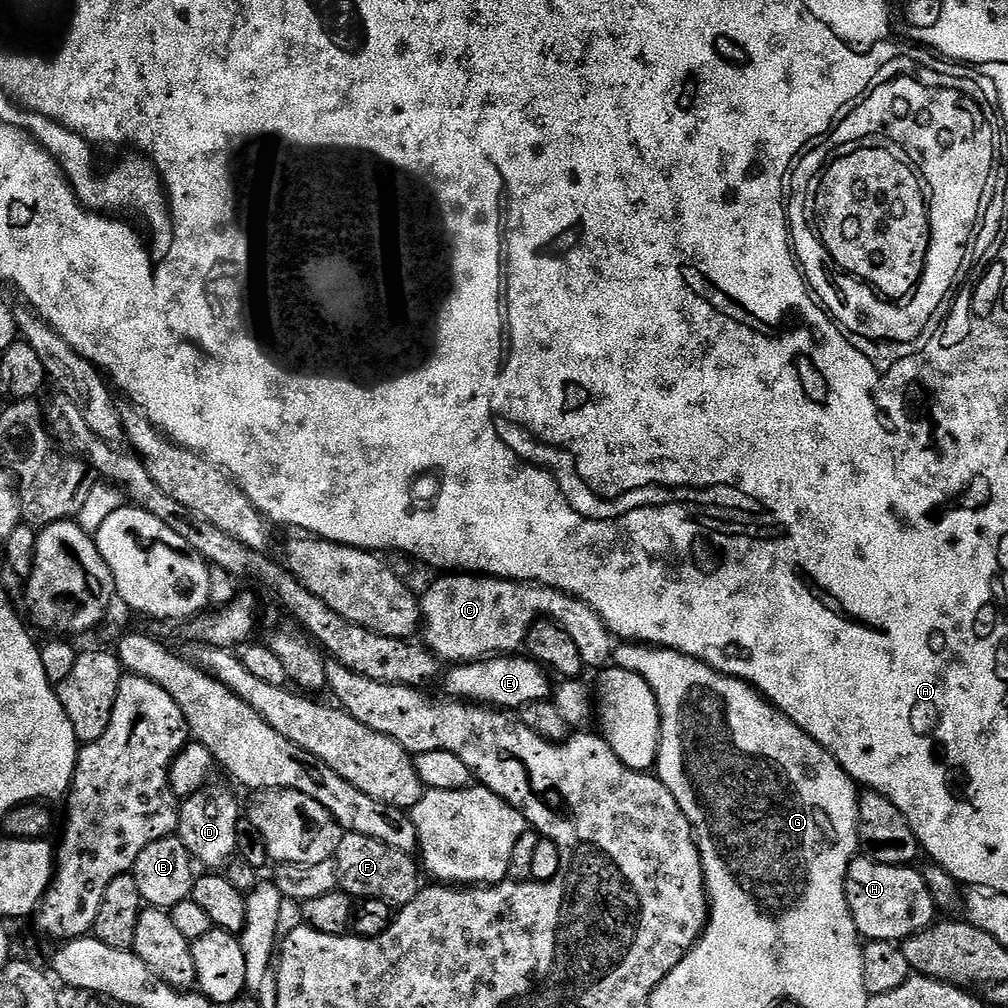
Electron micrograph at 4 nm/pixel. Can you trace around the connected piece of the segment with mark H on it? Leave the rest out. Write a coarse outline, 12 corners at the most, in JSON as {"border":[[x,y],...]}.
{"border":[[850,862],[865,941],[906,941],[938,916],[923,871]]}

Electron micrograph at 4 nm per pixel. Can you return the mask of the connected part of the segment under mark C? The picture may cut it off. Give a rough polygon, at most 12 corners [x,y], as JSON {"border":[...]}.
{"border":[[444,574],[422,592],[423,643],[470,664],[525,647],[538,618],[589,669],[614,637],[588,604],[543,584]]}

